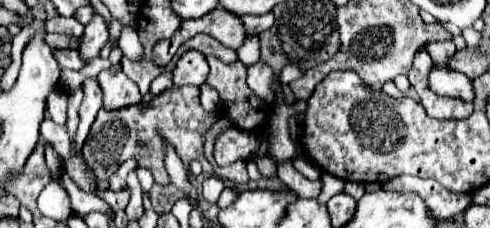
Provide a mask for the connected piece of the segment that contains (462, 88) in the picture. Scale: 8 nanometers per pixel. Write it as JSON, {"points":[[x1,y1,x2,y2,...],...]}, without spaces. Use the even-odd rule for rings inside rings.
{"points":[[432,67,430,75,428,75,428,85,434,93,444,95,444,97,458,97,464,101,472,101,474,99,474,87,472,81,452,69,438,69]]}

